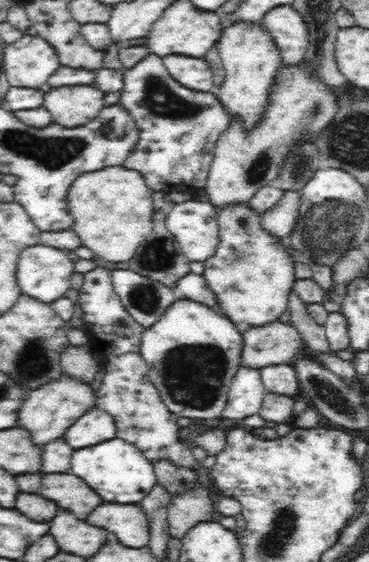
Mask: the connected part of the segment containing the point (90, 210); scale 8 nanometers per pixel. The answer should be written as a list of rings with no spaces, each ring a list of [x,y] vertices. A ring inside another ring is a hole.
[[[120,165],[80,174],[69,187],[66,201],[69,206],[72,229],[78,234],[82,246],[92,250],[96,257],[102,257],[112,263],[130,261],[144,238],[152,231],[152,216],[155,212],[153,191],[148,189],[148,184],[144,183],[144,179],[140,177],[136,170],[129,170]]]

